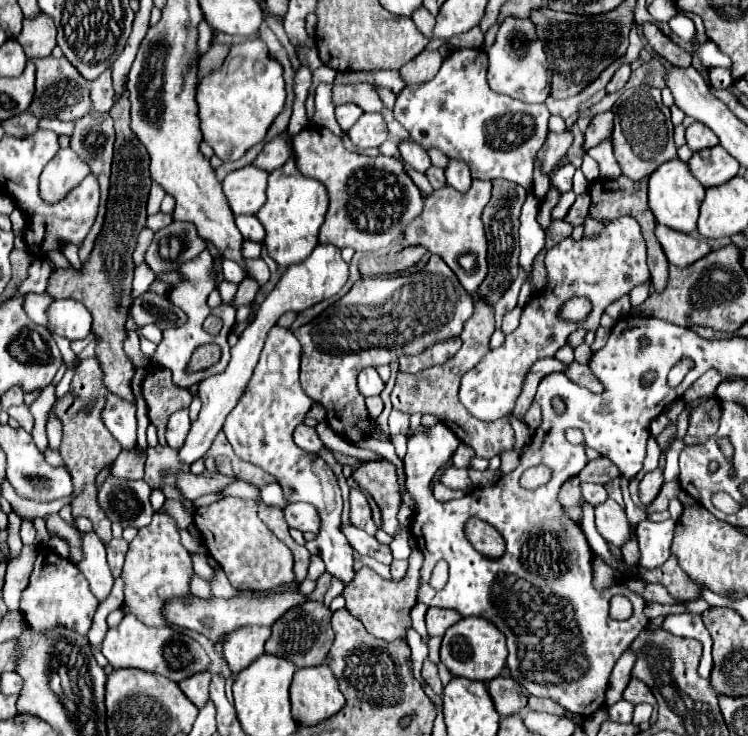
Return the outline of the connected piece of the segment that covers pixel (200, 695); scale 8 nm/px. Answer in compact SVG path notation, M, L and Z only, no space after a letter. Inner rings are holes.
M210 671L196 673L180 681L180 689L196 707L202 707L208 701L208 685L210 685Z

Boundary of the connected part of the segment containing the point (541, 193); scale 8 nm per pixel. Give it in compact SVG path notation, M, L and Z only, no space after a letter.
M535 159L533 172L533 191L537 198L542 199L550 188L549 177L542 175L540 162Z

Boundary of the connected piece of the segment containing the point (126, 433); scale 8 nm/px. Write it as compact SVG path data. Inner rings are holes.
M108 391L102 421L122 447L130 447L132 441L136 441L136 405L132 401Z

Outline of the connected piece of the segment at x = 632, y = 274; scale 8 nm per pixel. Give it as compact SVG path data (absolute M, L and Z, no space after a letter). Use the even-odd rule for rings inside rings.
M620 217L604 225L596 237L562 239L556 247L546 251L546 273L548 283L542 291L534 293L532 301L524 307L520 325L506 335L502 347L490 351L472 371L462 377L460 401L476 419L496 421L512 413L520 387L524 383L524 373L530 365L544 357L554 357L554 353L566 343L568 335L580 327L586 331L596 331L600 327L600 317L604 309L630 293L630 289L646 279L650 279L646 267L646 243L640 231L640 223L634 217ZM572 295L586 297L592 301L592 313L582 323L566 323L556 317L560 305Z

